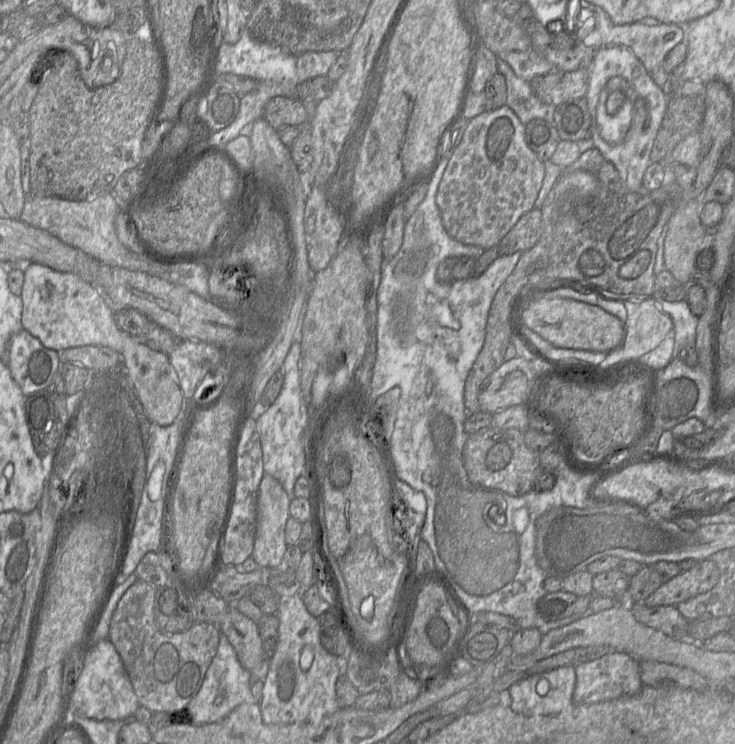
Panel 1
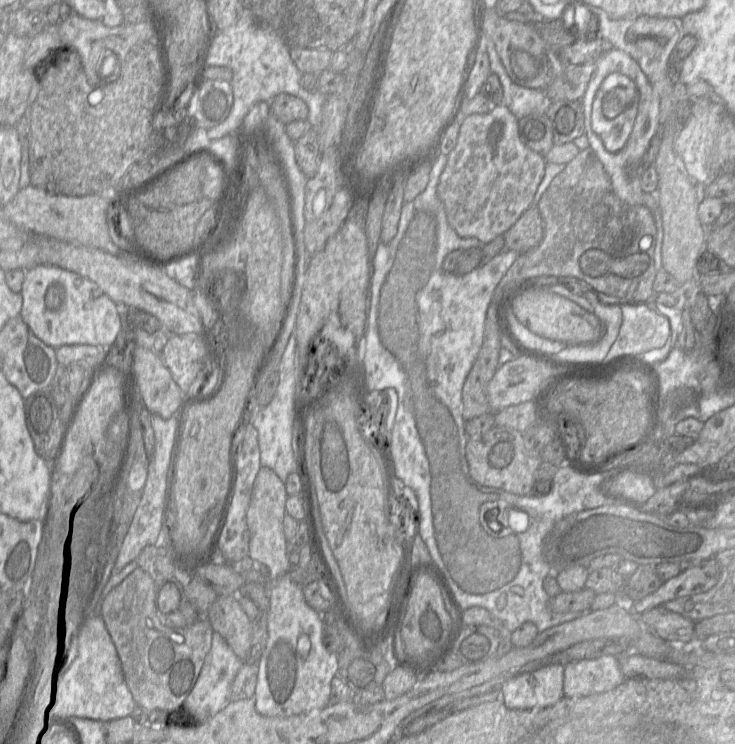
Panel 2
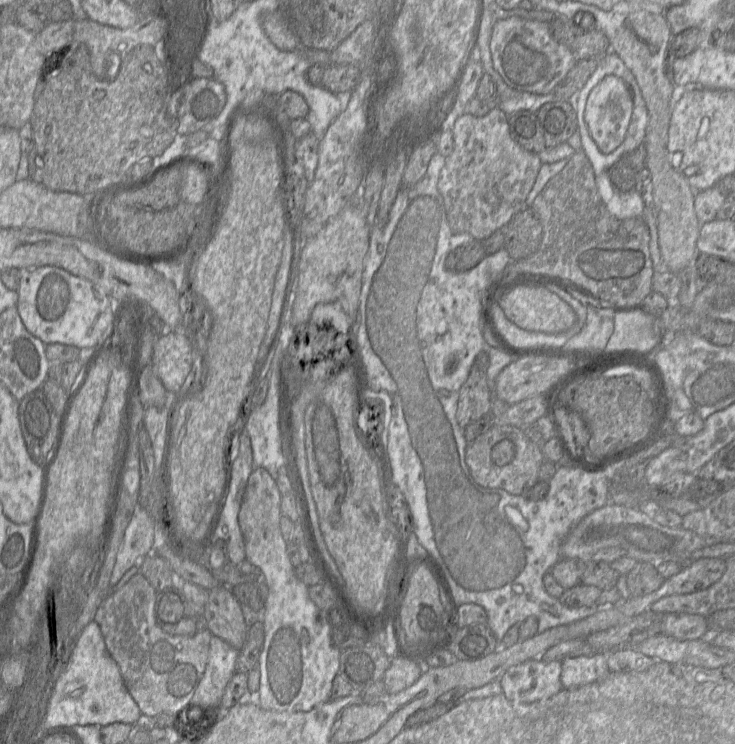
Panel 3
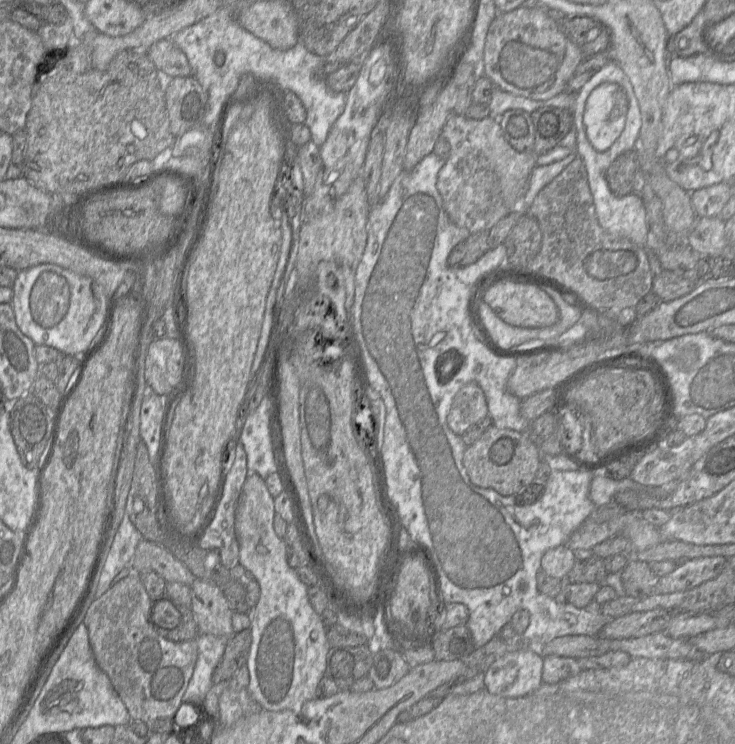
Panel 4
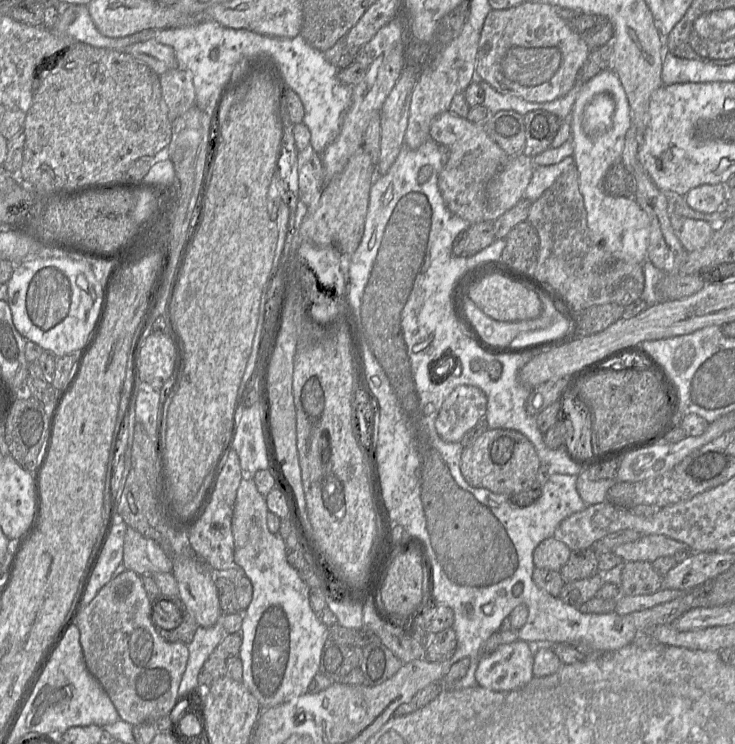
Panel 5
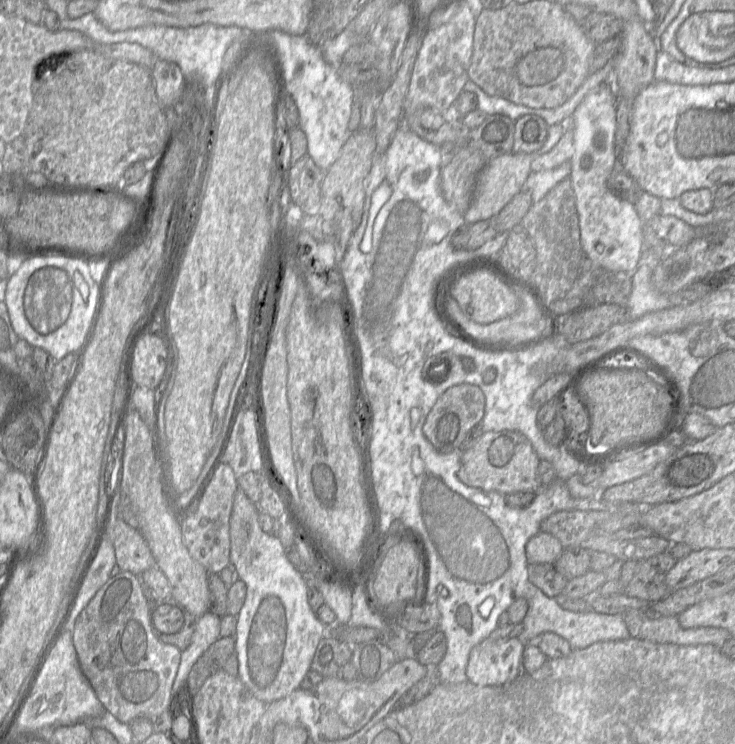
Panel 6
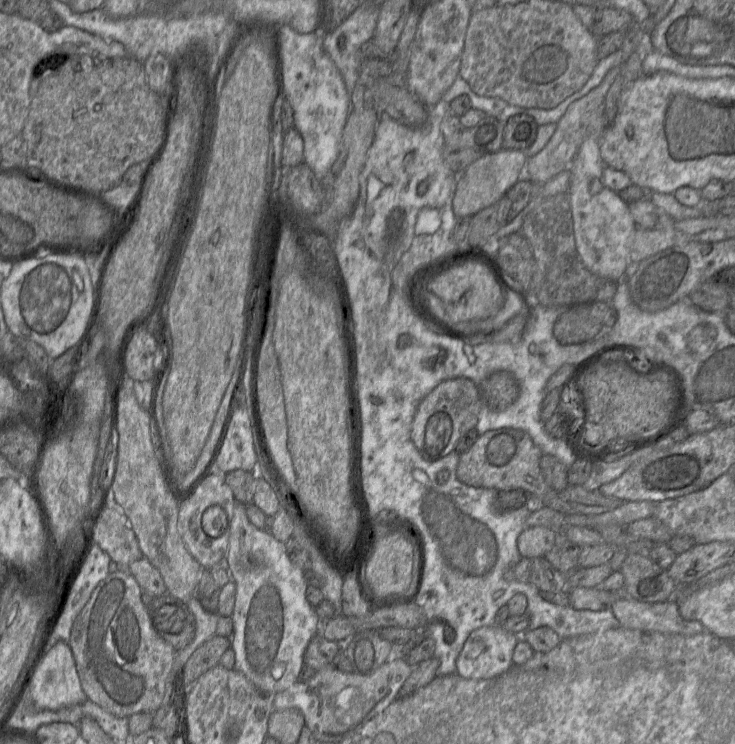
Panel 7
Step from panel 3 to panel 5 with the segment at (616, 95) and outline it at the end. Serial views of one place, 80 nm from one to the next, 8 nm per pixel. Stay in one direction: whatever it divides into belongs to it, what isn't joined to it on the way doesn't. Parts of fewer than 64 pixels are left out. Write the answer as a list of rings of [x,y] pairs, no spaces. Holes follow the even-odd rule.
[[[607,94],[596,95],[587,105],[583,115],[583,129],[590,138],[598,138],[613,126],[615,101]]]

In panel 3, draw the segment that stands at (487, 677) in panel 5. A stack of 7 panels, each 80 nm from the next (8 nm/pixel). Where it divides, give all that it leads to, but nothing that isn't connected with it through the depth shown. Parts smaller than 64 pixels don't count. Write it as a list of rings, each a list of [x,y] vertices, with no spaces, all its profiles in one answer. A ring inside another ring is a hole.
[[[530,659],[510,667],[499,678],[501,695],[513,703],[531,704],[561,691],[560,661]]]

